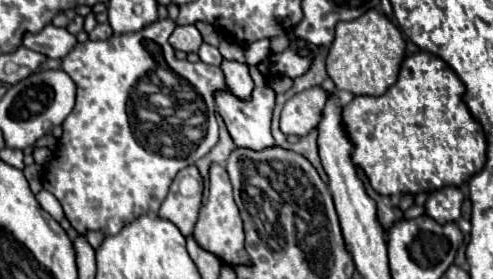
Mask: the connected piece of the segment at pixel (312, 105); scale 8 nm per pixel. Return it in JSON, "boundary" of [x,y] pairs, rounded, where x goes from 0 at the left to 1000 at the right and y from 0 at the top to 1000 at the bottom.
{"boundary":[[[627,315],[586,351],[570,394],[570,473],[578,487],[623,487],[651,430],[663,330],[659,315]]]}

